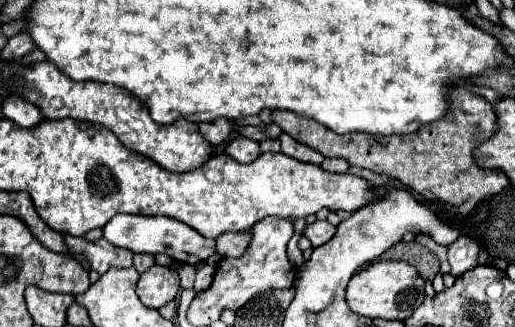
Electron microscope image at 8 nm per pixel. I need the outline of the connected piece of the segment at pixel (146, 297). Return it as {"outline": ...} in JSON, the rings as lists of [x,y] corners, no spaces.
{"outline":[[[154,266],[140,276],[138,282],[138,298],[148,308],[162,308],[172,302],[180,290],[180,276],[174,268]]]}

